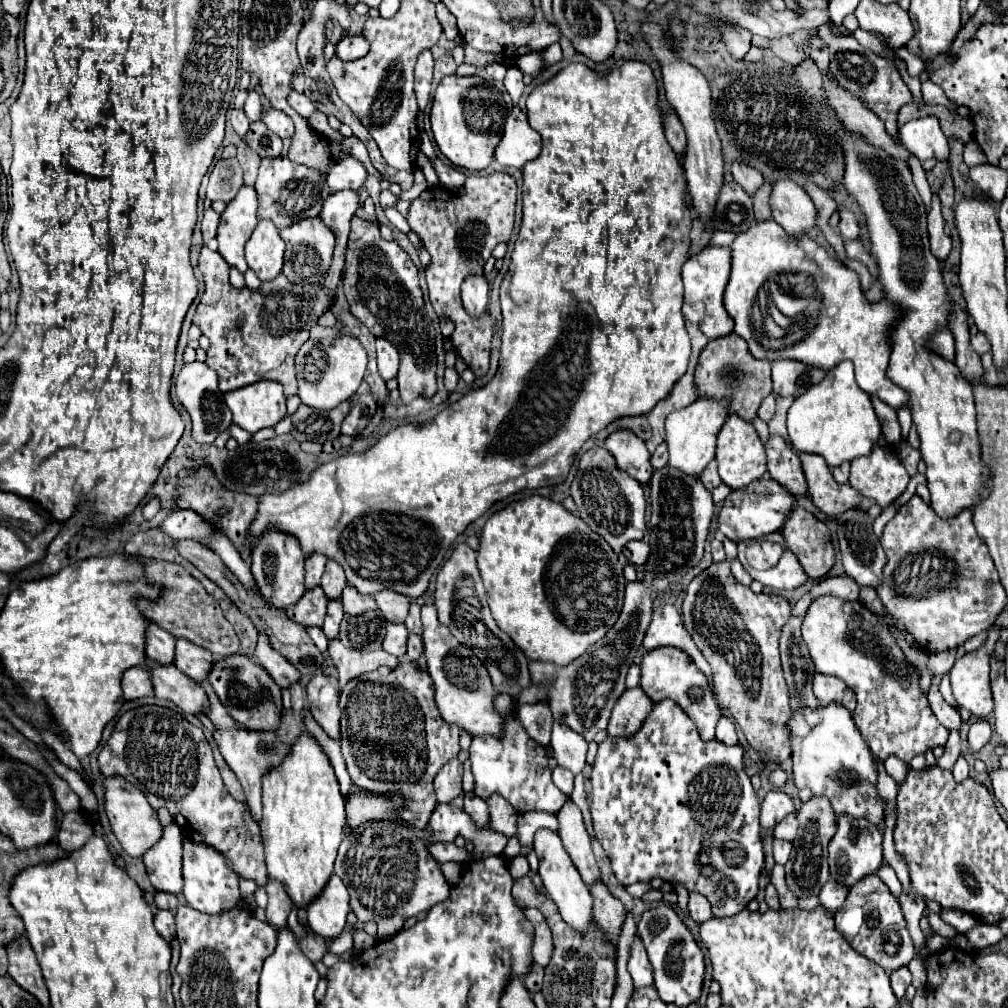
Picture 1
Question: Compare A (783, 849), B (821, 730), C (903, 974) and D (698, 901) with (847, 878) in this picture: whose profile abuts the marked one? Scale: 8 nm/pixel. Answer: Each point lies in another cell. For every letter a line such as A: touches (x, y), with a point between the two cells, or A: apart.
A: apart
B: touches (860, 818)
C: apart
D: apart

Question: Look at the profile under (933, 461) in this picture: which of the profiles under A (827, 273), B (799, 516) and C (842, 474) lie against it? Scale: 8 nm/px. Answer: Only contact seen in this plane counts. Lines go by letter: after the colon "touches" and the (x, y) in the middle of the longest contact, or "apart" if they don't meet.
A: touches (891, 348)
B: apart
C: apart

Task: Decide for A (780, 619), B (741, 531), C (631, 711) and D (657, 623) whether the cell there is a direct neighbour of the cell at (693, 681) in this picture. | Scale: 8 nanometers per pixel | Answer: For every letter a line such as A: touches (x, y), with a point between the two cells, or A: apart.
A: touches (715, 698)
B: apart
C: touches (646, 694)
D: touches (683, 651)

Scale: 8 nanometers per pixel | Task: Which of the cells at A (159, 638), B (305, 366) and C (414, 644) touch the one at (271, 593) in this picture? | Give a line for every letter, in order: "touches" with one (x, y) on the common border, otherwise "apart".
A: apart
B: apart
C: apart

